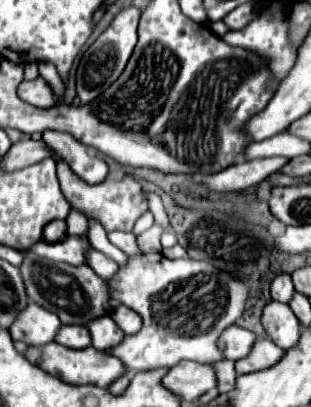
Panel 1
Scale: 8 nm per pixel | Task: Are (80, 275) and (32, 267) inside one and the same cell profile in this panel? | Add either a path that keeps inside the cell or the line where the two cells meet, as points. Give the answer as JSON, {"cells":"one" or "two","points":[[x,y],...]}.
{"cells":"one","points":[[76,272]]}

